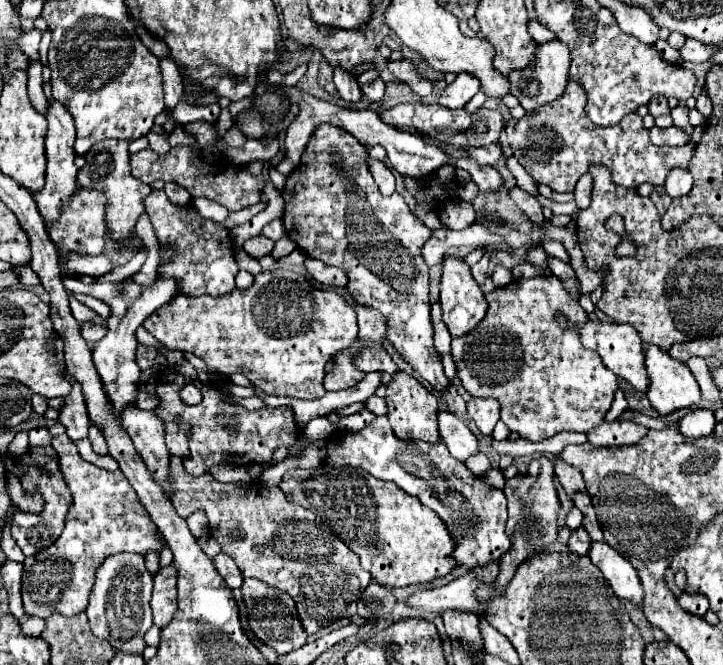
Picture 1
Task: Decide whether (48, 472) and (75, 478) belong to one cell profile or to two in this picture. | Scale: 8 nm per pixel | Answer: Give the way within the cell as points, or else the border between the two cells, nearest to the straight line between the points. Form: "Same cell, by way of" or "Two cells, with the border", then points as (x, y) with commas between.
Two cells, with the border (62, 531), (64, 531), (66, 515), (72, 504), (72, 494), (68, 486), (65, 486), (56, 450), (51, 446)

